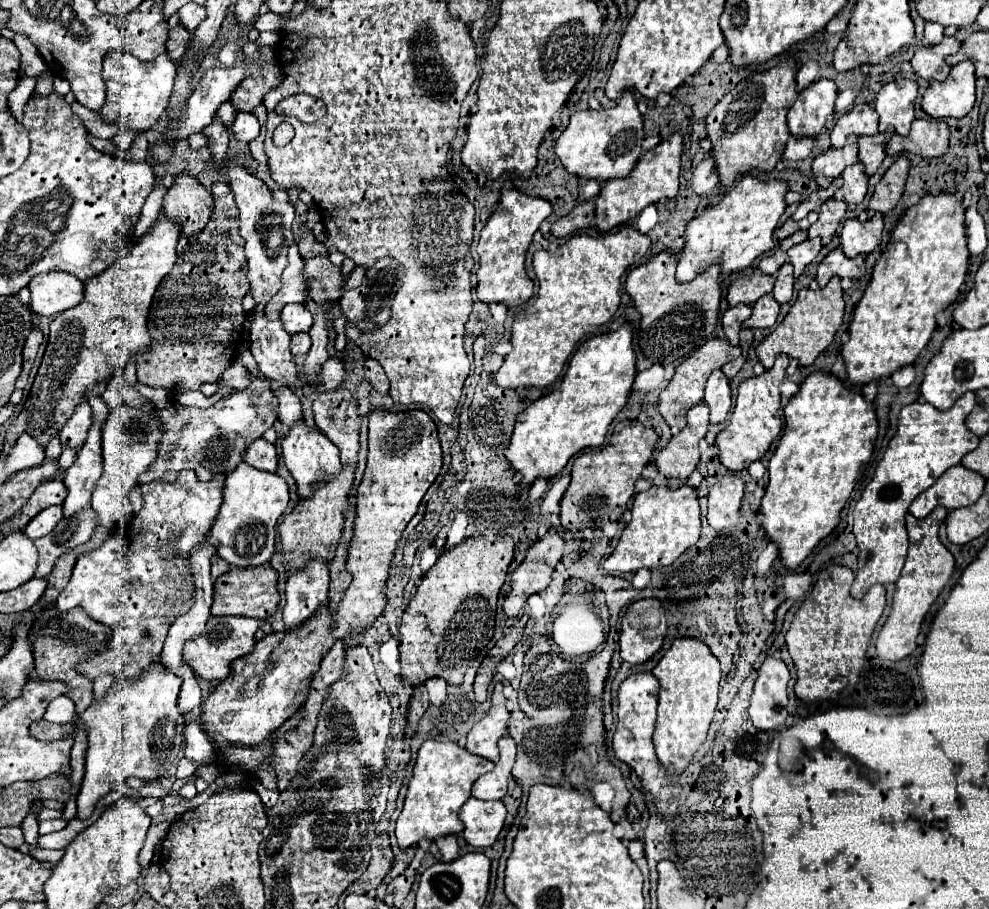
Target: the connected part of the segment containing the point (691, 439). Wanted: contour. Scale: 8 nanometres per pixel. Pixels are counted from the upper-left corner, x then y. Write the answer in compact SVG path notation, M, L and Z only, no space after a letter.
M701 402L687 412L687 426L669 440L659 452L655 466L667 478L669 488L679 488L687 482L699 464L699 442L709 426L709 408Z

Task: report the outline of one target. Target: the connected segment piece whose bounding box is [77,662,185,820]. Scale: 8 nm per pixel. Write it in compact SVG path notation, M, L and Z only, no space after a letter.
M159 662L151 664L141 680L133 684L117 682L99 704L91 704L81 720L89 726L89 748L85 758L85 778L77 796L77 818L87 820L95 804L127 778L159 782L177 768L183 744L183 716L177 708L181 680L169 674Z

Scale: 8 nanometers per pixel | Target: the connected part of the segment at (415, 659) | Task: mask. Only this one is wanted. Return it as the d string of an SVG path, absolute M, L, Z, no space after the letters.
M509 536L489 540L489 538L465 538L459 546L447 550L435 566L423 576L417 596L409 602L403 622L401 622L401 646L399 646L399 662L401 662L401 678L411 686L419 686L429 678L443 678L447 684L459 686L463 682L465 670L473 664L479 652L493 638L495 628L495 608L499 590L505 582L509 564L513 562L515 542Z

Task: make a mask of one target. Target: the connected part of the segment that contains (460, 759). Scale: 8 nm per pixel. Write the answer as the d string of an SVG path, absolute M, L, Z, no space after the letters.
M425 740L417 752L417 762L413 768L413 778L409 782L405 806L397 818L395 836L401 850L415 846L419 840L437 840L447 834L457 834L463 830L459 820L461 806L471 798L473 782L491 772L495 764L459 748L455 742Z

